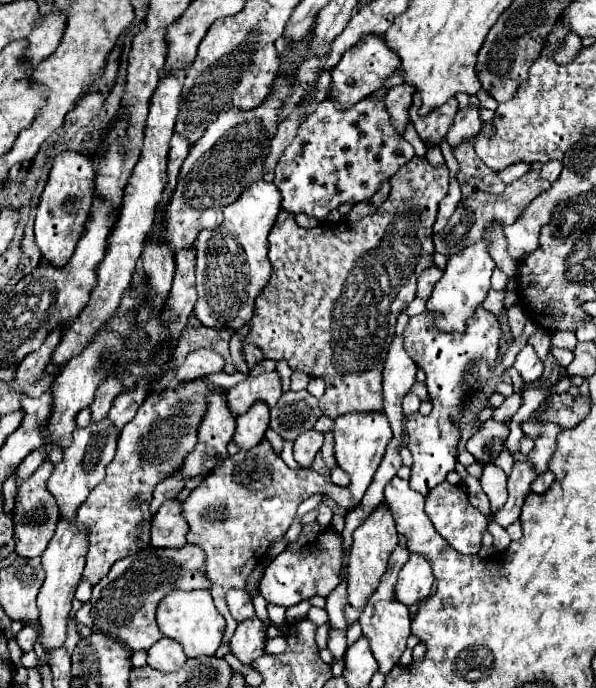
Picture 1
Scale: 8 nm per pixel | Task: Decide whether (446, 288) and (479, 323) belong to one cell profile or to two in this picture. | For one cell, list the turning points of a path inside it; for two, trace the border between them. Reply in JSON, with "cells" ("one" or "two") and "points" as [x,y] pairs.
{"cells":"two","points":[[426,311],[435,315],[433,327],[438,332],[462,333],[465,330],[467,321],[481,307]]}

